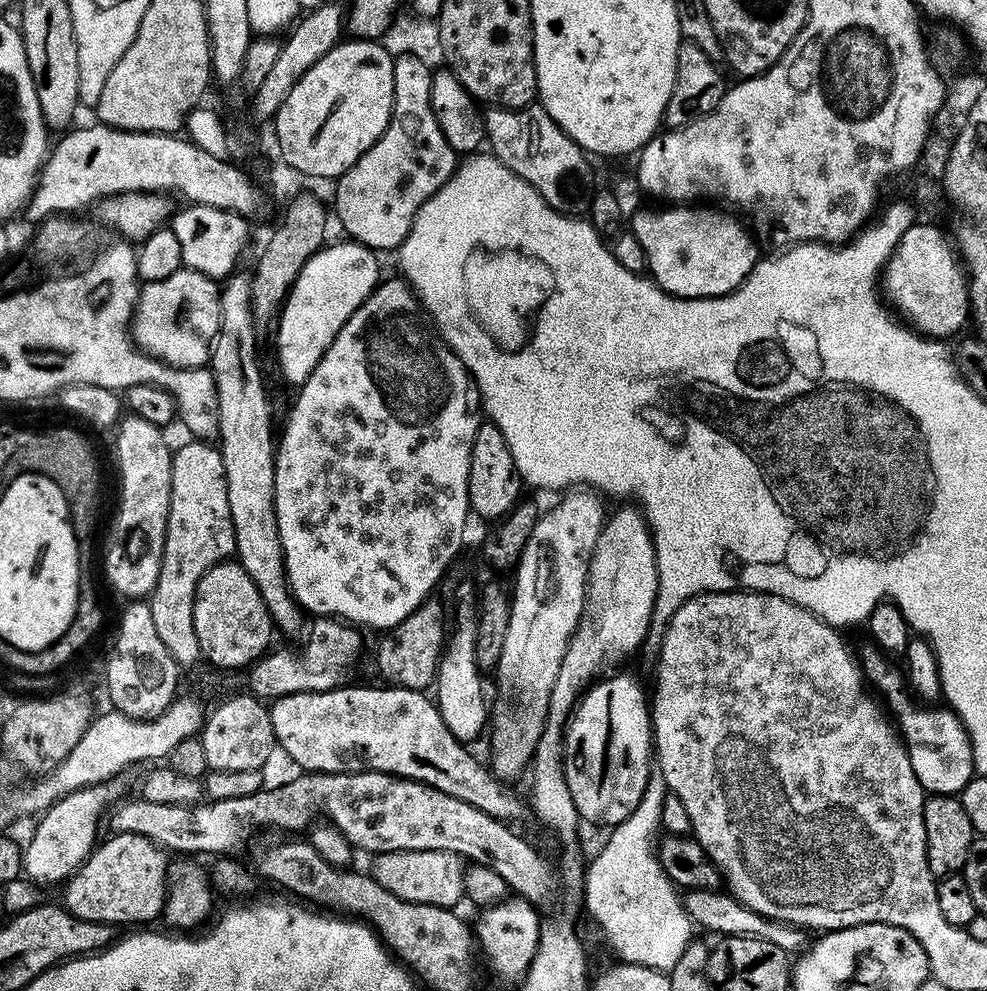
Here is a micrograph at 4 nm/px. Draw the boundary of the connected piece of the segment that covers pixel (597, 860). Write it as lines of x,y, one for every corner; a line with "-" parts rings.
652,774
648,777
648,788
642,794
642,798
638,802
638,806
634,806
634,810
627,816
623,822
618,825
615,825
611,829
612,832
608,836
608,841
600,848
600,853
592,860
592,865
587,865
586,871
582,876
582,893
584,892
584,904
588,907
588,912
590,915
596,919
596,924
600,927
600,932
602,935
608,939
608,944
617,952
619,959
625,964
641,964
647,968
656,968
659,972
668,974
673,968
676,967
676,963
679,962
679,959
682,957
683,950
685,948
686,942
693,939
692,932
694,933
694,925
691,918
688,916
688,911
684,908
682,903
681,893
678,891
675,884
672,883
672,880
666,876
664,870
658,858
656,857
656,846
655,843
658,839
658,833
661,831
660,826
660,815
662,814
662,806
664,805
664,793
666,791
666,785
664,783
664,777
659,774

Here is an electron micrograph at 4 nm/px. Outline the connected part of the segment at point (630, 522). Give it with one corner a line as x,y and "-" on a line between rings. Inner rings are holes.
631,506
632,508
620,508
616,513
609,515
604,522
604,528
598,534
598,542
596,543
596,549
592,555
591,562
588,563
588,590
584,594
584,609
580,615
580,621
576,627
576,632
572,636
572,641
568,644
566,654
562,658
560,663
560,669
558,670
558,678
554,682
552,687
552,693
550,694
550,702
548,703
548,718
542,725
542,731
540,734
540,741
536,743
536,750
532,758
530,765
530,773
532,772
532,800
530,796
530,808
536,816
549,828
552,832
557,832
564,840
572,840
576,836
576,827
582,824
582,817
580,811
574,806
574,798
570,794
570,786
566,782
564,777
564,753
562,751
562,745
564,743
564,729
570,719
570,713
577,707
578,701
581,699
582,693
593,683
596,671
603,666
604,660
620,660
623,656
628,656
636,647
643,645
648,639
648,626
652,622
652,611
654,610
654,602
656,601
656,551
652,545
652,529
648,527
648,521
645,520
643,511
639,507

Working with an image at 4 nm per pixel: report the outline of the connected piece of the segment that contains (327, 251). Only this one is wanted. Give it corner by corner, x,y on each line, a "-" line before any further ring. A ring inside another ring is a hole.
367,243
332,244
313,254
302,266
294,286
288,291
287,298
278,313
280,324
280,372
293,386
299,386
310,378
334,338
346,326
346,322
372,297
372,291
381,283
380,264
376,261
377,253

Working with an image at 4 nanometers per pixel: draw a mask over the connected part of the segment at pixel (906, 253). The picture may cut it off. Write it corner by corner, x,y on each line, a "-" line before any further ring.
917,222
910,226
910,230
902,233
898,246
892,251
892,257
885,264
882,292
887,303
897,313
900,311
899,315
915,331
929,338
949,338
964,323
969,323
968,282
965,269
950,240
934,225

